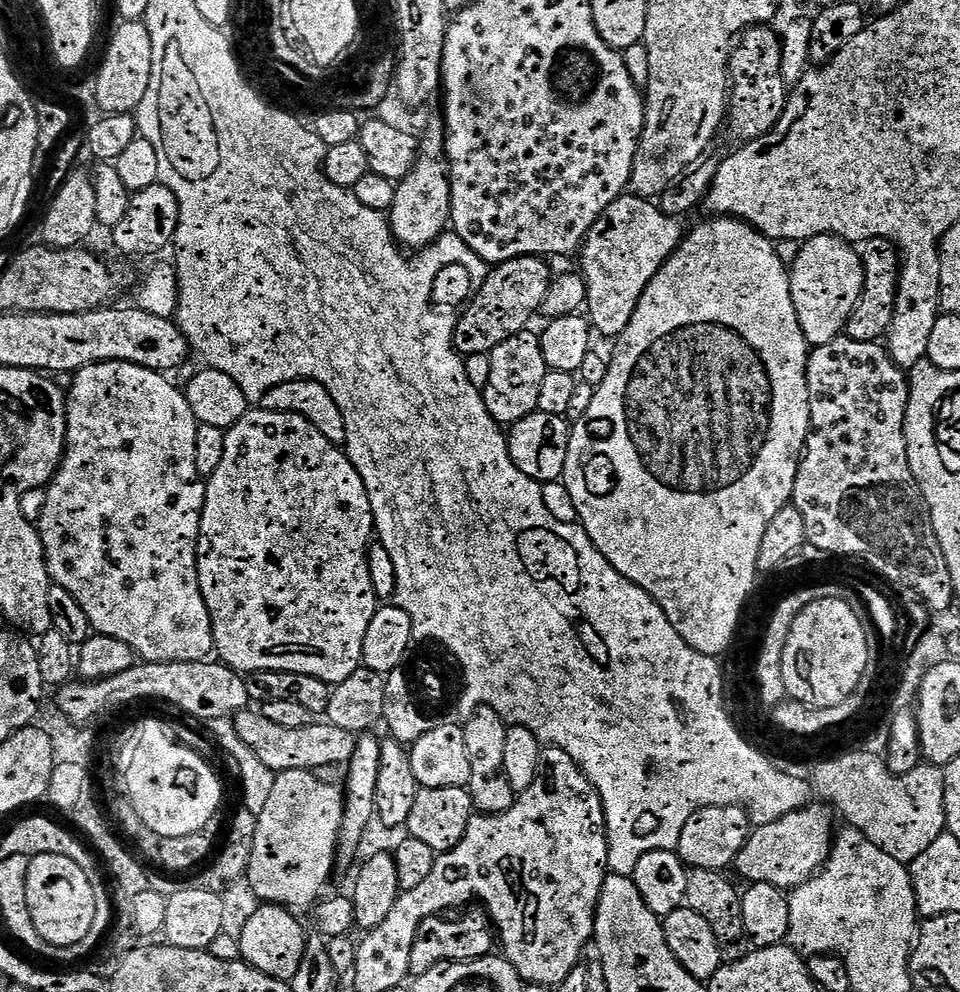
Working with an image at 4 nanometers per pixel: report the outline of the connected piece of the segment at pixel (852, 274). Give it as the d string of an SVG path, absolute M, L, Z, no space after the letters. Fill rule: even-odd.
M815 236L799 245L796 261L790 266L792 281L792 301L802 326L802 334L812 348L826 346L845 331L850 314L860 301L864 289L864 264L860 261L859 251L840 236Z

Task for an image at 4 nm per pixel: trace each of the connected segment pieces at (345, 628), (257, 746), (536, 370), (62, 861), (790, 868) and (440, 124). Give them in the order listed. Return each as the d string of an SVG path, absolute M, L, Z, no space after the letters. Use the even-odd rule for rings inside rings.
M256 406L245 412L244 417L237 424L225 431L226 451L222 454L222 463L218 465L218 470L214 470L214 474L207 477L206 487L204 489L204 509L200 515L200 537L196 543L196 569L198 570L198 582L202 590L202 598L206 602L206 606L210 610L210 618L212 619L212 643L214 652L217 657L228 667L241 674L251 674L258 670L286 670L287 672L305 672L311 676L316 676L319 680L325 680L330 686L335 686L346 682L346 678L350 678L350 674L354 674L354 670L358 670L362 666L364 655L362 654L362 642L366 642L366 630L370 630L370 622L374 618L378 607L378 599L375 594L374 586L371 584L370 566L368 565L368 552L370 541L374 536L374 525L372 522L372 507L370 506L370 498L366 486L362 482L362 478L358 474L358 470L352 465L352 459L343 447L334 445L329 438L318 431L311 423L307 415L299 416L296 412L275 412L272 408L260 408L264 406Z
M245 710L236 713L234 717L234 734L246 746L250 746L276 773L286 770L321 770L320 768L332 768L335 764L347 766L354 754L358 736L355 732L338 730L338 726L327 722L313 722L301 728L287 728L278 726L278 722L270 722L270 718L264 716L263 711Z
M525 330L506 338L491 352L490 382L482 390L486 410L501 426L511 426L538 409L538 394L542 390L542 378L546 378L548 367L542 358L540 337L532 330Z
M42 854L33 856L28 862L26 874L26 902L32 911L34 926L45 938L59 938L63 943L76 944L92 928L96 917L97 889L92 889L92 880L84 873L79 859L62 854Z
M812 802L774 822L759 825L736 856L735 871L740 871L745 876L745 881L754 884L766 882L785 890L805 884L827 865L832 854L832 816L834 817L833 809L827 803Z
M436 118L424 128L418 140L416 165L396 184L394 206L390 213L392 235L408 250L419 250L445 235L452 214L452 184L448 180L448 162L444 155L444 121Z

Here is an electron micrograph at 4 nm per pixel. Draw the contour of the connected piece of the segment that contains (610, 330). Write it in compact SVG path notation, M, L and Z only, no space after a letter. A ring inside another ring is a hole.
M631 194L610 202L598 222L594 222L582 241L578 259L588 291L586 312L599 335L601 332L618 338L630 326L646 286L680 245L680 224L679 219L667 216L651 199Z

